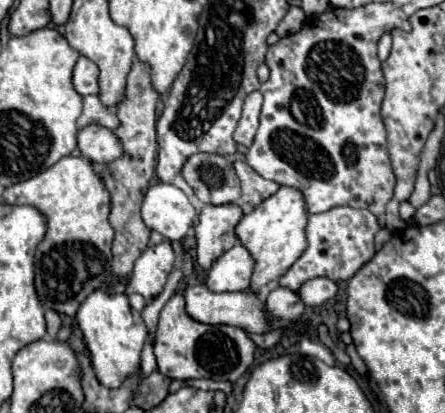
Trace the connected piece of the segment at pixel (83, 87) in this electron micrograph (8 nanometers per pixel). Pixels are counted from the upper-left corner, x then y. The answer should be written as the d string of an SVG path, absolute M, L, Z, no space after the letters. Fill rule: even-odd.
M81 56L75 64L75 70L73 70L73 86L77 90L77 94L81 96L87 96L87 94L99 94L99 86L97 86L97 66L87 60L85 56Z

